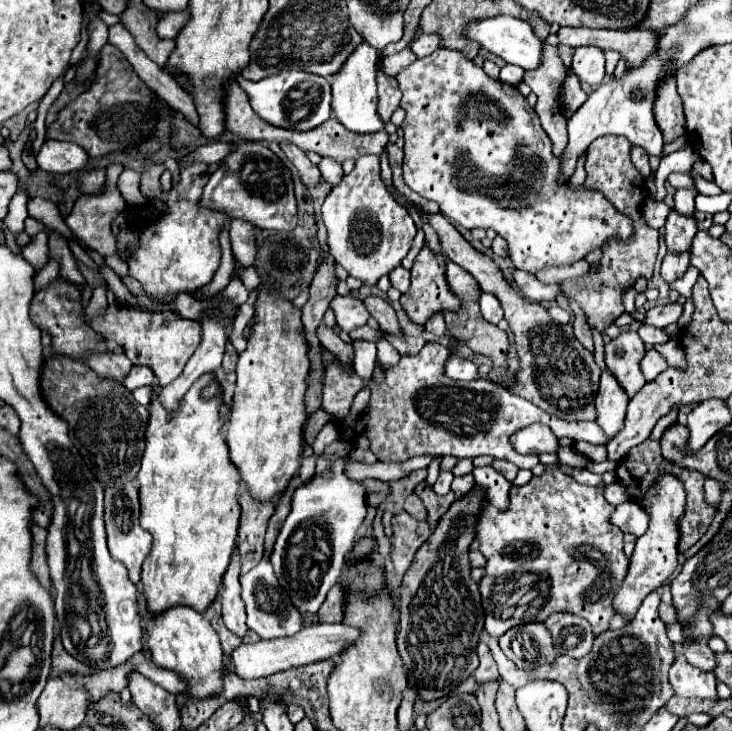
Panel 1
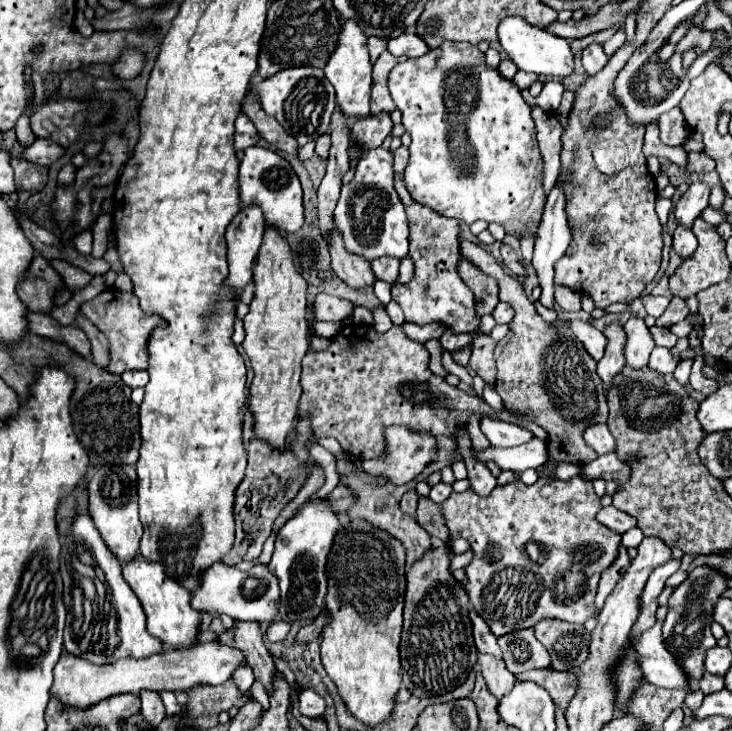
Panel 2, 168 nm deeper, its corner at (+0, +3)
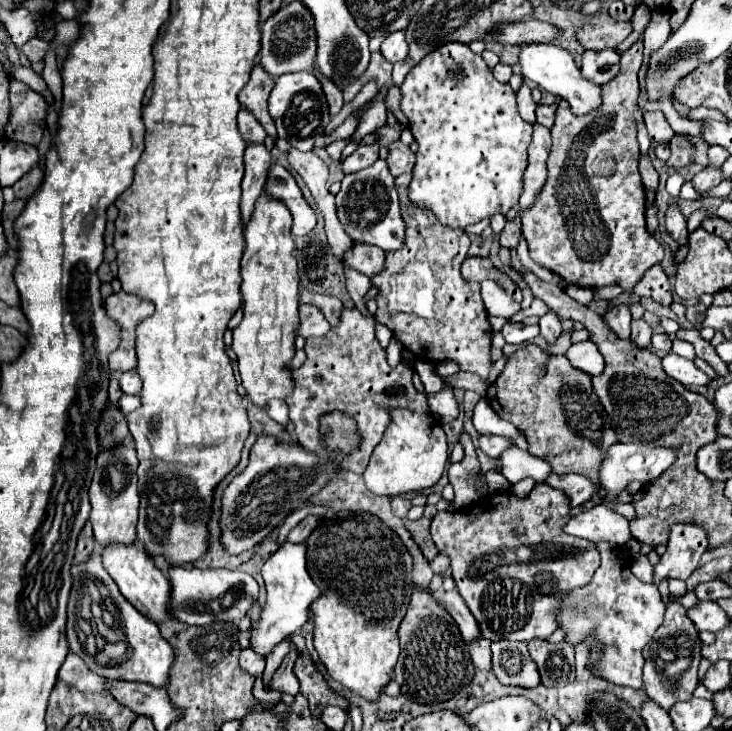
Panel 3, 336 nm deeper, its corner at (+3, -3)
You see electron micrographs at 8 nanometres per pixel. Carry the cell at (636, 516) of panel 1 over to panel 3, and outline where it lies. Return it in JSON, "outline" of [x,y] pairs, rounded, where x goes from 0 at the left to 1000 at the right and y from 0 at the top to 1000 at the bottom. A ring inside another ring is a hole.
{"outline":[[[822,689],[779,709],[770,720],[770,728],[779,733],[806,739],[806,741],[828,739],[842,747],[850,747],[863,736],[861,722],[858,722],[858,711]]]}

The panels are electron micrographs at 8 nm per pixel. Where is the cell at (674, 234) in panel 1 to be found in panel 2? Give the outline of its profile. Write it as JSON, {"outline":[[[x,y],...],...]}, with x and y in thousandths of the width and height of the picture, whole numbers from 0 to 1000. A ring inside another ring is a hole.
{"outline":[[[963,249],[944,252],[919,287],[925,306],[944,312],[949,298],[958,295],[958,290],[966,285],[966,274],[969,274],[969,254]]]}

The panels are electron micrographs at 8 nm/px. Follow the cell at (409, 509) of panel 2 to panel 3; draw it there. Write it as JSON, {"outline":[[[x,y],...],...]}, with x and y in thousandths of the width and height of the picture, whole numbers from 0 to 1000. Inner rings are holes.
{"outline":[[[541,679],[541,681],[533,681],[533,689],[536,689],[536,700],[544,706],[544,709],[552,709],[555,700],[560,698],[560,684],[552,681],[552,679]]]}

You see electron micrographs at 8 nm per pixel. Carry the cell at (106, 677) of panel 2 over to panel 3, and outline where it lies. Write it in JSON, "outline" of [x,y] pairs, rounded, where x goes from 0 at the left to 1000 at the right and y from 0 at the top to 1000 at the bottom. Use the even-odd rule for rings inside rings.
{"outline":[[[96,892],[79,919],[79,927],[101,941],[107,941],[109,947],[142,947],[142,933],[145,927],[128,922],[120,917],[120,911],[115,908],[112,900],[107,900],[107,895]]]}

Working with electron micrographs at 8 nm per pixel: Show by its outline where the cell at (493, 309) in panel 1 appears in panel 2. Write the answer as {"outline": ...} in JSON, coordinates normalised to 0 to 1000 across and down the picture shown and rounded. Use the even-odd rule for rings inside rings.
{"outline":[[[682,413],[682,416],[676,419],[676,424],[673,424],[673,435],[676,435],[676,440],[682,440],[682,443],[695,443],[698,432],[701,432],[701,424],[698,424],[698,419],[690,416],[690,413]]]}

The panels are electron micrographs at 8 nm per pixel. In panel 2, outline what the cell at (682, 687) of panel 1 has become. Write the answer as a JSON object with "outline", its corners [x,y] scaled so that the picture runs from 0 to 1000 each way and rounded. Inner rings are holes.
{"outline":[[[900,851],[889,862],[878,865],[867,884],[884,933],[906,941],[944,941],[944,927],[936,922],[925,900],[911,889],[906,878]]]}

